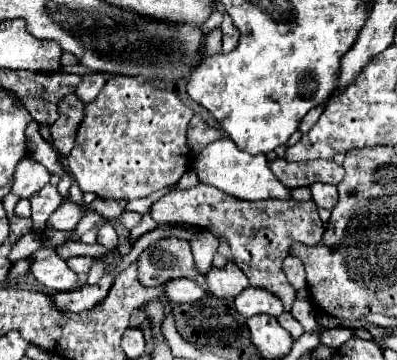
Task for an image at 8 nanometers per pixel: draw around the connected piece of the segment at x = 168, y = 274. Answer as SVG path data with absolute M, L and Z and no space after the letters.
M167 237L149 247L149 255L139 257L139 283L157 287L167 279L185 277L207 291L205 275L195 267L189 241Z

